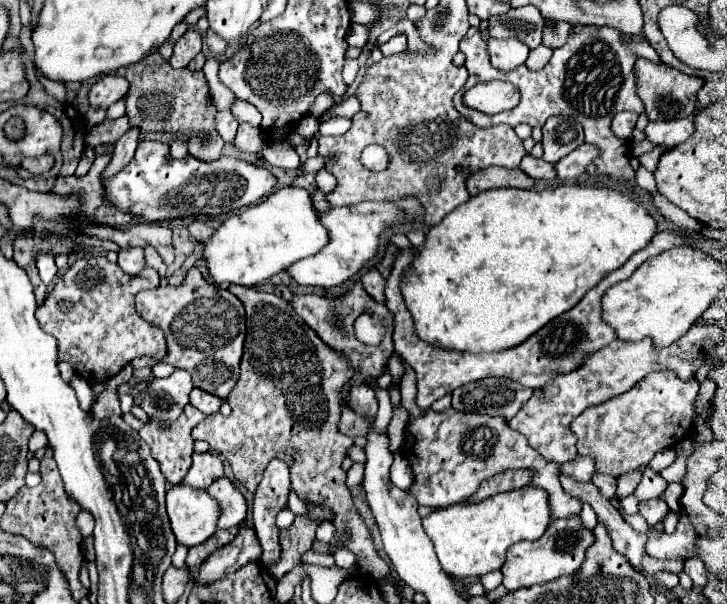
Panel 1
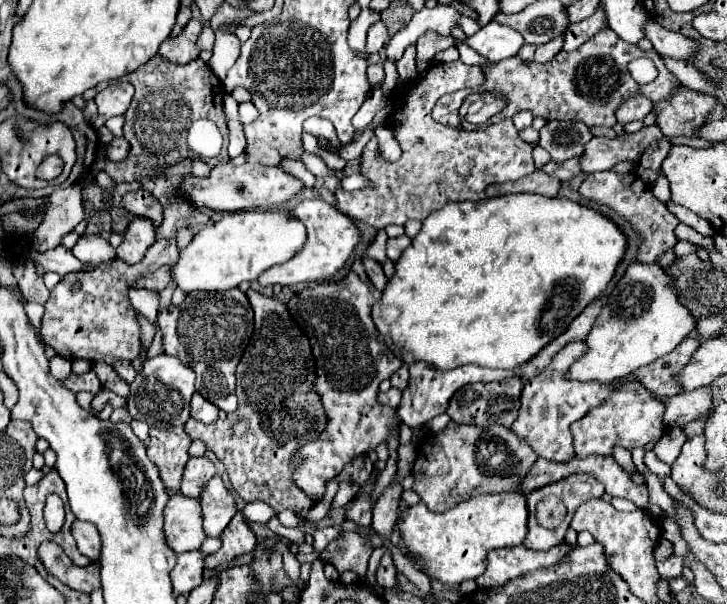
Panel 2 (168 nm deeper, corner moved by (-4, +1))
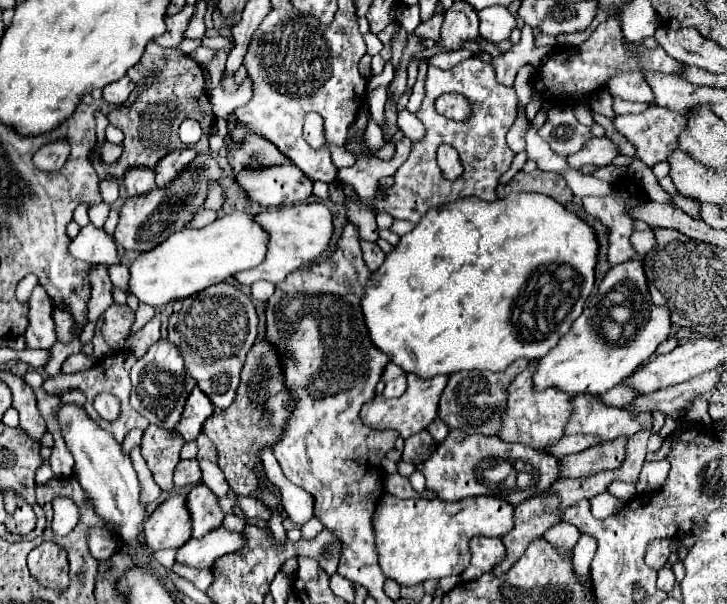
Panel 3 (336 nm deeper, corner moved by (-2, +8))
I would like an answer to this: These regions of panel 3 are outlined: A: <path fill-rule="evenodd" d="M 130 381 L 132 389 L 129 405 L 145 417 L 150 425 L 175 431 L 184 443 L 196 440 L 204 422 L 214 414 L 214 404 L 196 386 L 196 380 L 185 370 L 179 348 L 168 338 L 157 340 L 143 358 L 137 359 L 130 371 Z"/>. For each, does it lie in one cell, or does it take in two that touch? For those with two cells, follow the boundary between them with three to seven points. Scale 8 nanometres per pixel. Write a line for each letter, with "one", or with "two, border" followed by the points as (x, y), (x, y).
A: two, border (195, 384), (188, 393), (179, 420), (172, 429)

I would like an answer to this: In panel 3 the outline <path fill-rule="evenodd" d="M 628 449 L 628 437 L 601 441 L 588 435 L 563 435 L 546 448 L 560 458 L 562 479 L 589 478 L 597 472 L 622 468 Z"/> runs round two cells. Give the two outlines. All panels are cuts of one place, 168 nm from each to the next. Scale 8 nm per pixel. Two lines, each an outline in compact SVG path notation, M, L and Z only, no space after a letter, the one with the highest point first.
M563 435L560 440L553 442L546 448L547 453L556 458L577 454L590 446L596 446L602 441L588 435Z
M628 437L602 441L577 454L560 458L562 479L589 478L597 472L613 471L622 468L628 449Z

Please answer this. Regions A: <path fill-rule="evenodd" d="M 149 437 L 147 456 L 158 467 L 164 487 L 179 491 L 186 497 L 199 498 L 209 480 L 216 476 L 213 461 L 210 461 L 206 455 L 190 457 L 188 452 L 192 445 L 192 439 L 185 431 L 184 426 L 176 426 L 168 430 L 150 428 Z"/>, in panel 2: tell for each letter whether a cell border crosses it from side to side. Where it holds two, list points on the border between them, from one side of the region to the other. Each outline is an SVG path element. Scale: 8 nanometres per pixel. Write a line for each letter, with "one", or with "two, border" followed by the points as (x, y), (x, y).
A: two, border (190, 457), (184, 467), (179, 490)

